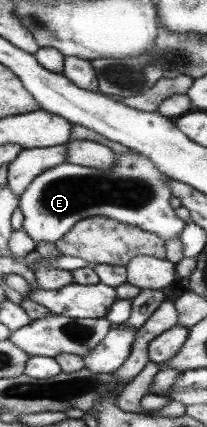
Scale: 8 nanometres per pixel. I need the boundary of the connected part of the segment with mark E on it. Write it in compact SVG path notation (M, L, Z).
M130 149L129 153L117 155L116 163L111 169L92 169L68 162L52 166L40 172L18 198L17 207L23 217L21 230L28 234L35 245L40 242L54 245L77 221L94 215L110 217L120 223L139 227L142 231L157 235L162 242L168 242L170 238L174 239L179 235L186 223L178 219L168 205L171 193L167 186L167 179L168 177L160 173L151 161Z

